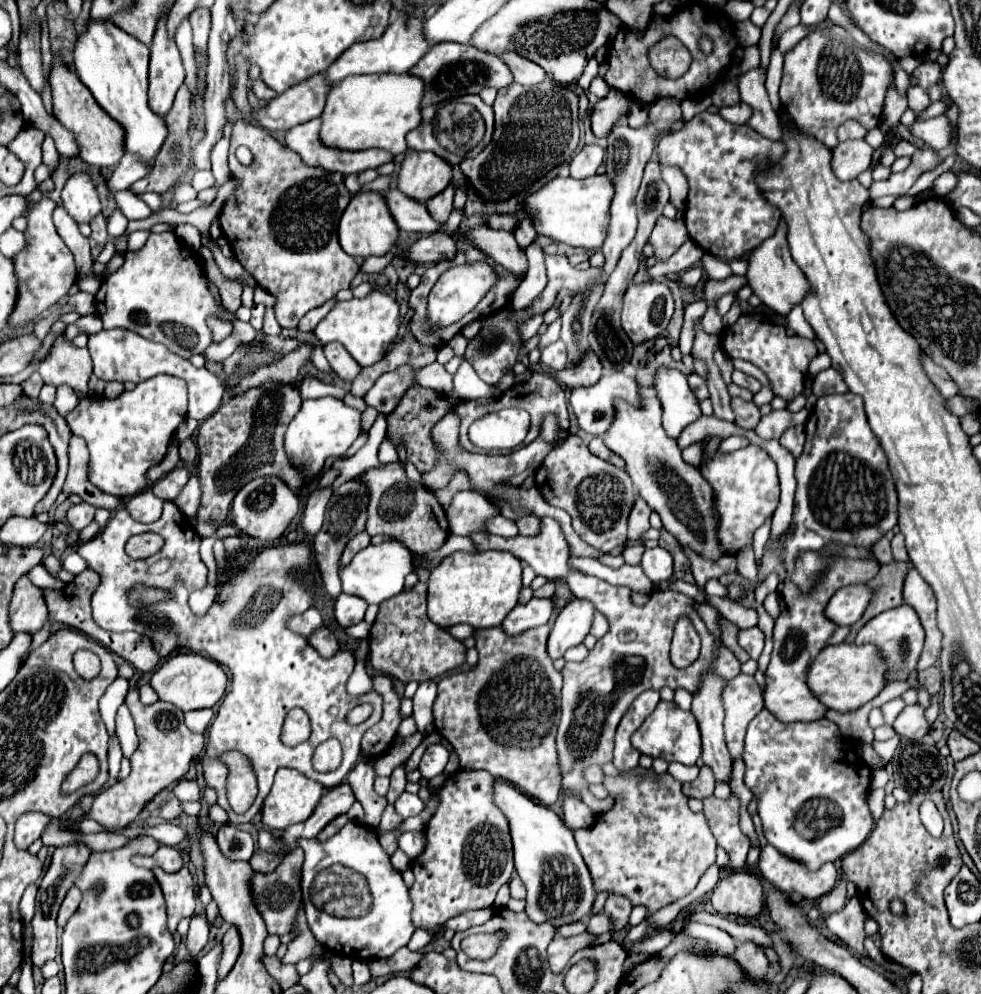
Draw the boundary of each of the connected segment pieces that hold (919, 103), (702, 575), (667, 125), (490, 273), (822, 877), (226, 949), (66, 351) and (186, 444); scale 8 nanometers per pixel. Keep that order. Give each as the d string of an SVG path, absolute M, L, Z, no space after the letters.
M911 87L911 89L907 91L907 99L909 99L909 107L911 107L917 115L931 103L927 91L921 91L921 87Z
M683 549L683 553L691 561L691 571L693 571L693 577L695 577L695 583L699 587L699 591L705 591L705 583L709 579L713 579L713 577L719 579L725 573L733 573L735 565L737 565L737 561L735 561L733 555L723 555L721 559L713 561L713 559L697 555L691 549Z
M659 99L649 107L649 119L643 127L639 129L631 129L629 125L621 125L617 123L617 127L613 127L613 131L607 135L607 153L605 153L605 163L607 163L607 177L611 179L613 187L615 187L615 195L611 199L611 219L609 219L609 229L607 229L607 239L603 243L603 253L605 253L605 273L603 273L603 281L607 281L607 277L613 273L613 267L617 265L617 259L621 255L621 251L631 243L635 229L637 229L637 209L633 207L635 203L635 195L639 191L639 183L643 177L643 169L647 165L647 161L653 155L655 149L655 141L657 137L665 131L671 131L671 125L675 121L683 121L681 115L681 107L677 101L673 99Z
M469 263L469 265L449 269L445 275L441 275L441 279L437 281L437 285L433 287L429 295L425 329L429 331L433 326L443 328L460 320L464 315L473 311L473 307L489 291L489 287L493 287L493 283L495 283L495 269L489 263Z
M773 845L761 849L757 867L771 885L789 893L795 891L805 899L819 899L837 883L837 869L833 863L825 863L817 871L811 871L803 863L777 851Z
M231 925L223 937L223 955L219 961L219 977L227 975L233 969L239 953L241 953L241 935L239 935L237 927Z
M63 337L55 339L49 357L39 367L39 373L49 385L69 385L79 399L89 397L87 381L93 373L89 351L63 341Z
M193 439L181 441L181 445L179 445L179 457L181 457L181 461L183 461L187 467L195 465L195 459L197 459L197 447L195 447Z

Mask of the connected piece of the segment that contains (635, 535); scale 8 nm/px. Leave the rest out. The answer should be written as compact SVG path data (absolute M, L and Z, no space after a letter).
M637 493L635 503L631 507L631 513L629 513L629 523L627 523L627 527L629 527L627 537L629 537L631 543L641 541L641 535L649 529L649 515L651 515L651 507Z

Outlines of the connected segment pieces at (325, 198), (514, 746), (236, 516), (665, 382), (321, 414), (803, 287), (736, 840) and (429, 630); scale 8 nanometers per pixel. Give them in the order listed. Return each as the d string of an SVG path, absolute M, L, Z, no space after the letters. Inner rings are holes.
M241 117L235 119L231 131L229 169L231 177L237 181L237 187L221 209L221 231L227 237L237 261L257 279L265 291L277 299L275 315L281 327L297 327L299 319L307 311L333 299L337 291L349 289L353 277L359 271L359 263L341 249L337 239L339 217L349 205L351 193L345 189L341 173L331 173L323 167L309 167L301 163L301 157L295 151L289 151L285 145L277 143L269 133L265 133L265 129ZM241 145L249 147L253 153L253 163L247 167L241 165L235 157L235 149Z
M549 625L527 629L519 635L507 635L501 627L477 629L475 649L479 651L479 661L471 671L457 671L445 675L439 681L439 695L433 705L435 727L447 729L447 741L457 751L463 761L463 769L489 771L495 779L513 783L517 789L537 799L543 805L553 805L559 799L559 759L555 749L555 735L561 719L561 685L563 677L555 671L547 651L545 641L549 637Z
M273 477L247 483L235 495L233 505L231 505L233 523L239 529L239 533L249 539L255 539L259 543L275 543L277 539L281 539L297 513L299 513L297 495L289 487L285 487L285 483L281 483L281 479L273 479Z
M659 367L655 377L655 393L663 405L663 427L669 437L679 437L683 429L701 417L699 399L687 385L687 377L679 369Z
M321 397L321 399L305 399L301 411L293 417L285 433L285 451L291 465L303 475L303 485L311 485L319 479L323 465L331 457L343 455L349 445L359 437L361 431L361 413L357 409L347 407L337 397Z
M783 219L779 223L775 235L765 239L765 243L761 243L761 247L757 247L751 253L747 279L749 279L749 287L761 299L761 303L765 303L771 311L777 311L779 315L787 315L811 291L811 285L809 285L807 277L805 277L805 273L797 267L797 263L793 263L793 257L789 253L787 223Z
M731 795L731 799L727 801L707 797L703 803L705 803L703 813L709 821L709 827L717 843L727 851L731 859L731 869L745 867L751 841L739 829L739 799L735 795Z
M417 581L411 589L381 603L369 635L369 657L377 673L387 673L403 683L429 681L441 677L465 663L465 645L439 629L427 617L427 583Z

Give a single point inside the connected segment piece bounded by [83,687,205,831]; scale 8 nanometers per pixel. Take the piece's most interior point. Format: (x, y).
(166, 747)

